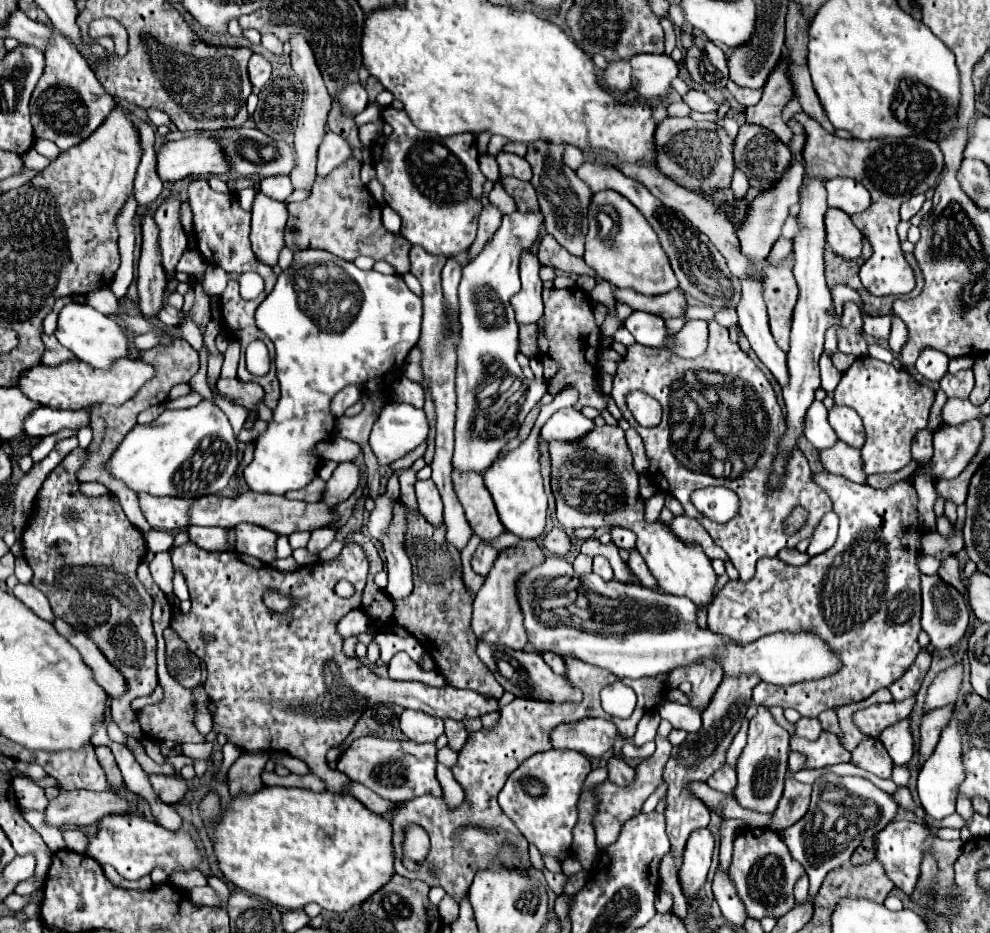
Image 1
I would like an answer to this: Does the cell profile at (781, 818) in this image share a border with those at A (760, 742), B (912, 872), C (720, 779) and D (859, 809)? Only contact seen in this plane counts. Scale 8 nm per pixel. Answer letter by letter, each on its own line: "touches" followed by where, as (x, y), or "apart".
A: touches (779, 798)
B: apart
C: apart
D: touches (805, 812)

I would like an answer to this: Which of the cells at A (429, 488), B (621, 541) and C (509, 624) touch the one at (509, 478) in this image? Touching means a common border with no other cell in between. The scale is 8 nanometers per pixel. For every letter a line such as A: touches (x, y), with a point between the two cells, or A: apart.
A: apart
B: apart
C: touches (531, 538)

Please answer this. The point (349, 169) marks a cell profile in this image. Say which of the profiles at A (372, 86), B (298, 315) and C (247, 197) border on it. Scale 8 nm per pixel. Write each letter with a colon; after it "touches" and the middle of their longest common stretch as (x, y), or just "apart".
A: apart
B: touches (326, 252)
C: apart

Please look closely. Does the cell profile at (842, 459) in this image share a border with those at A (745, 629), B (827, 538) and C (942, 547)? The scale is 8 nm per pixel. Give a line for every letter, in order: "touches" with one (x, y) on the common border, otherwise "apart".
A: touches (844, 477)
B: apart
C: apart

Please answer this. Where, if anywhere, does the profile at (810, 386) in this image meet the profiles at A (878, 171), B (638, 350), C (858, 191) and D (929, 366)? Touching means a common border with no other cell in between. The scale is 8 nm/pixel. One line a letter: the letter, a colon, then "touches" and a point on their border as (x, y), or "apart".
A: touches (814, 177)
B: touches (776, 457)
C: touches (826, 194)
D: apart

